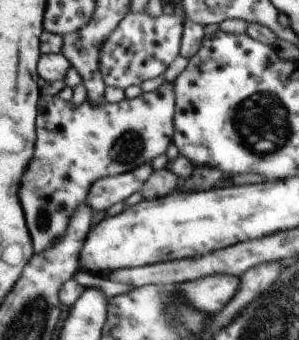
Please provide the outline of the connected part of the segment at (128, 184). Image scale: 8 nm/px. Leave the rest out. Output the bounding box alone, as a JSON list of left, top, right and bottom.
[89,161,153,211]

